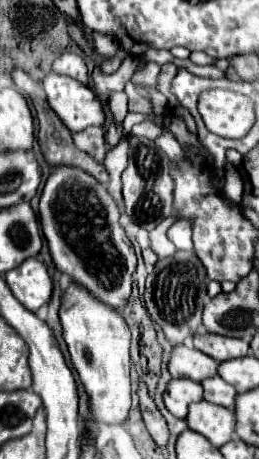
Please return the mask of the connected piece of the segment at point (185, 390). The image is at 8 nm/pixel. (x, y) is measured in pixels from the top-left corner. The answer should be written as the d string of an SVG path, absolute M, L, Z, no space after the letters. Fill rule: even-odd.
M171 379L163 393L163 401L169 413L179 419L185 419L187 405L193 401L201 401L201 385L189 379Z

